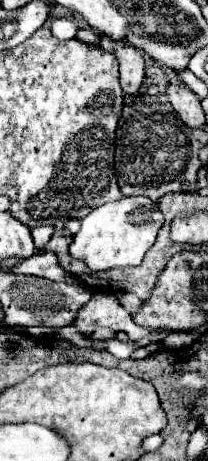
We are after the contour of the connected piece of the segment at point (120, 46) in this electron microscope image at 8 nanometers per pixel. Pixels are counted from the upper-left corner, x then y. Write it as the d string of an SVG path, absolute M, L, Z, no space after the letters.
M101 36L101 48L113 52L119 60L119 82L123 92L135 94L145 78L145 60L143 54L133 48L127 42L115 42L109 40L107 36Z

